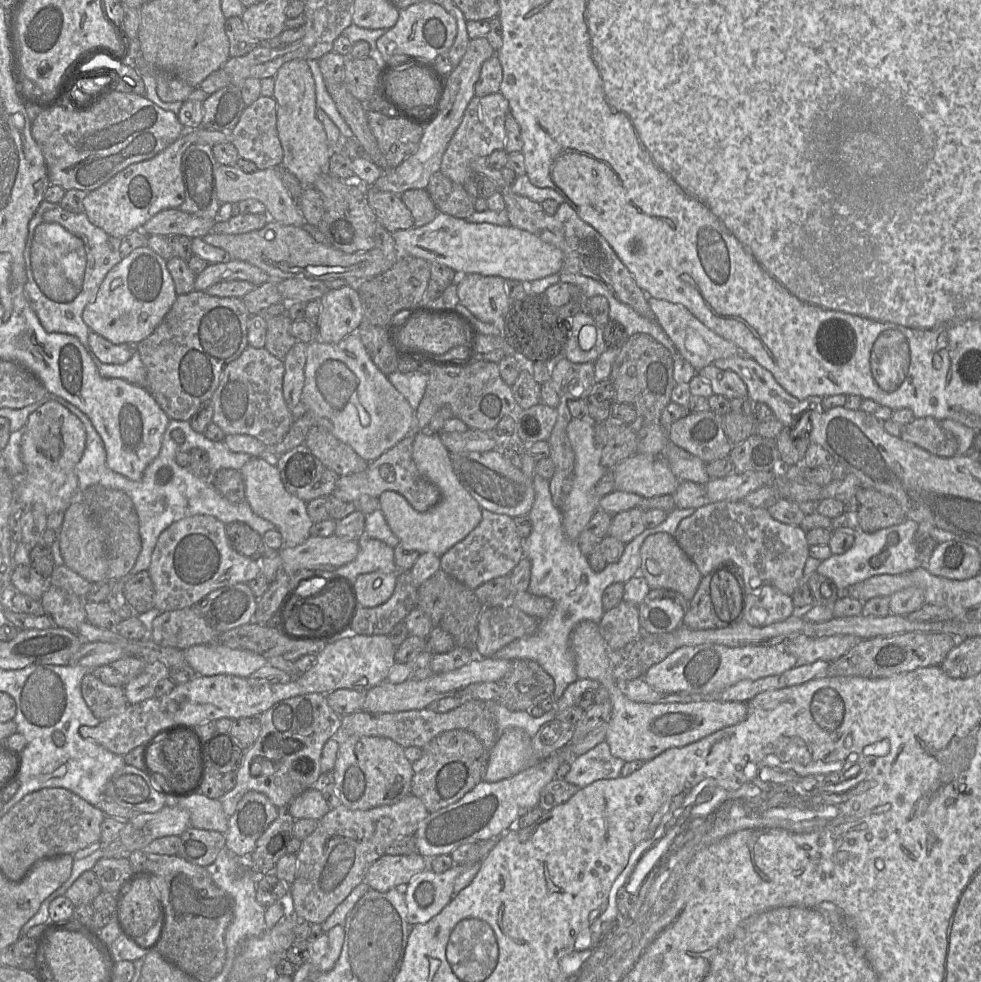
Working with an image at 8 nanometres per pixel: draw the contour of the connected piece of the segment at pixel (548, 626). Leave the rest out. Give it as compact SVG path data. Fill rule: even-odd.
M534 475L535 499L529 517L532 523L530 535L523 539L524 557L531 562L531 577L528 592L537 596L546 596L553 600L554 607L548 617L539 619L539 628L534 635L515 640L492 657L501 660L532 660L537 662L554 680L554 703L562 696L565 689L578 677L575 672L574 655L570 648L569 638L573 629L582 621L600 622L605 612L602 606L602 594L613 583L626 583L632 577L641 577L640 548L644 540L653 534L666 532L674 536L681 520L691 516L695 508L675 508L668 512L660 525L645 529L641 534L627 543L619 561L607 564L601 572L594 572L588 558L582 554L577 541L569 540L564 532L560 508L552 501L548 480ZM577 585L586 585L584 595L577 595Z

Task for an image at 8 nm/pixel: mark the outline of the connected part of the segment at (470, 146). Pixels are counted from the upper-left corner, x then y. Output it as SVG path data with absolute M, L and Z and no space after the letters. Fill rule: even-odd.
M500 92L483 97L474 96L443 154L439 171L461 185L472 178L474 173L471 169L471 161L473 158L488 157L495 150L504 149L506 143L505 121L509 111L509 102Z

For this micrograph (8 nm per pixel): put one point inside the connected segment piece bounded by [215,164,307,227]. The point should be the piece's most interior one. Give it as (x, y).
(233, 185)

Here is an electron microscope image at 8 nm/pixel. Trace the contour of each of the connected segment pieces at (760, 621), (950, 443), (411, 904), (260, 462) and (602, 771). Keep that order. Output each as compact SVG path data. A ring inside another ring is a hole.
M772 586L747 594L743 619L754 627L781 622L797 613L788 596Z
M933 417L916 418L902 426L900 438L904 441L939 457L949 458L957 453L957 439Z
M453 865L440 874L427 868L411 878L402 888L407 905L407 922L411 926L427 923L448 905L453 898L455 880L467 865Z
M251 457L240 471L244 479L246 500L252 511L274 524L282 536L284 546L305 542L311 536L310 529L314 524L307 513L307 503L286 490L273 458Z
M607 742L596 745L588 752L576 757L563 780L584 788L602 779L616 779L626 762L612 756Z

